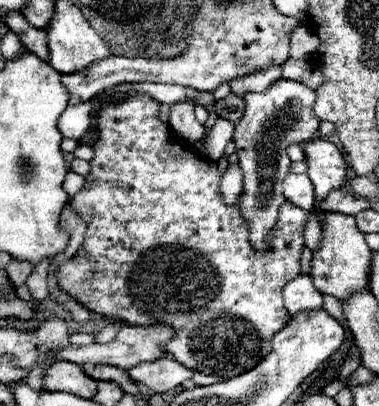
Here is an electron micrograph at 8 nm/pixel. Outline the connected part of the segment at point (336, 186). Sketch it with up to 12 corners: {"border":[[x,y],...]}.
{"border":[[328,140],[302,144],[320,224],[320,204],[348,186],[350,168]]}

